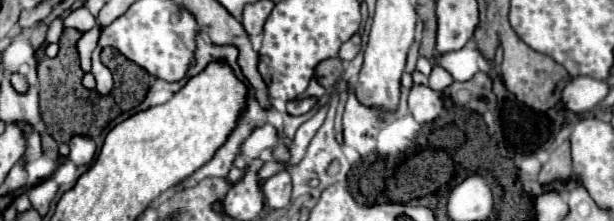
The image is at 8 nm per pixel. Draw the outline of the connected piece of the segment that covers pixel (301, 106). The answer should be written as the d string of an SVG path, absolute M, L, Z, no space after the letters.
M315 96L301 98L301 100L291 100L291 102L287 102L287 112L293 114L293 116L299 116L299 114L305 114L305 112L313 110L315 104L317 104L317 98Z

